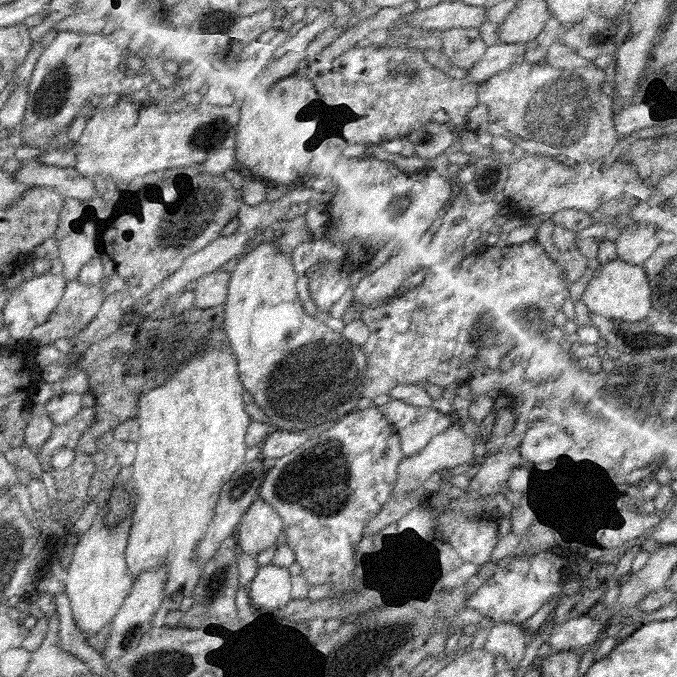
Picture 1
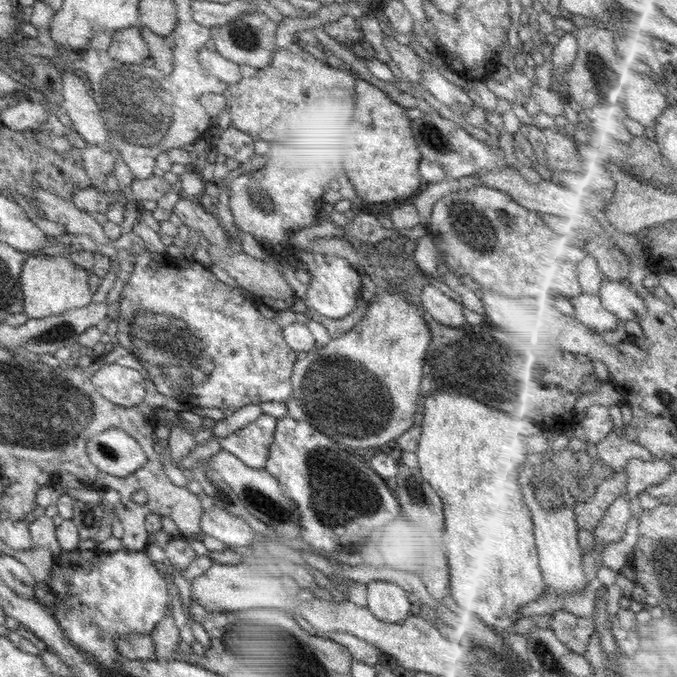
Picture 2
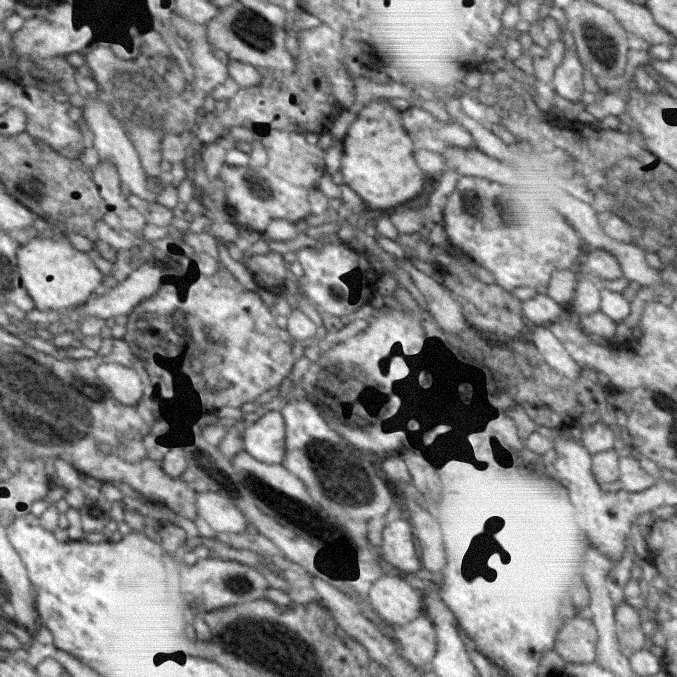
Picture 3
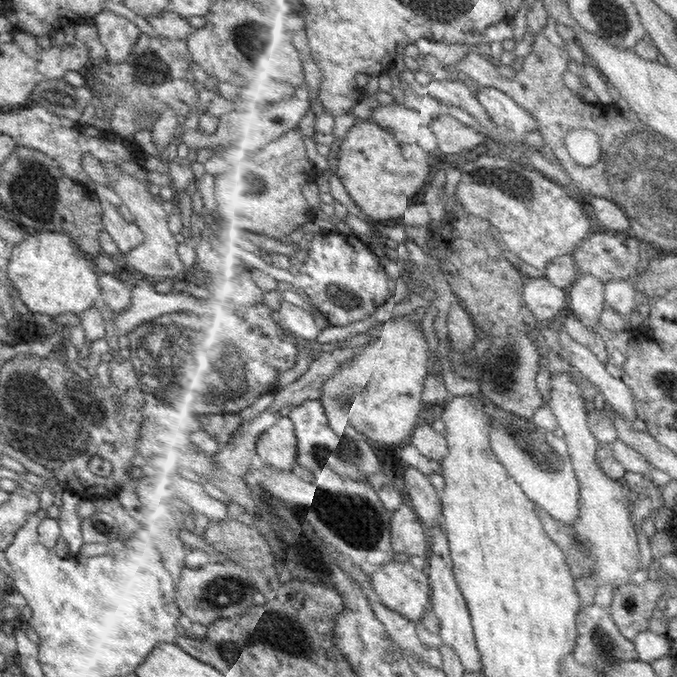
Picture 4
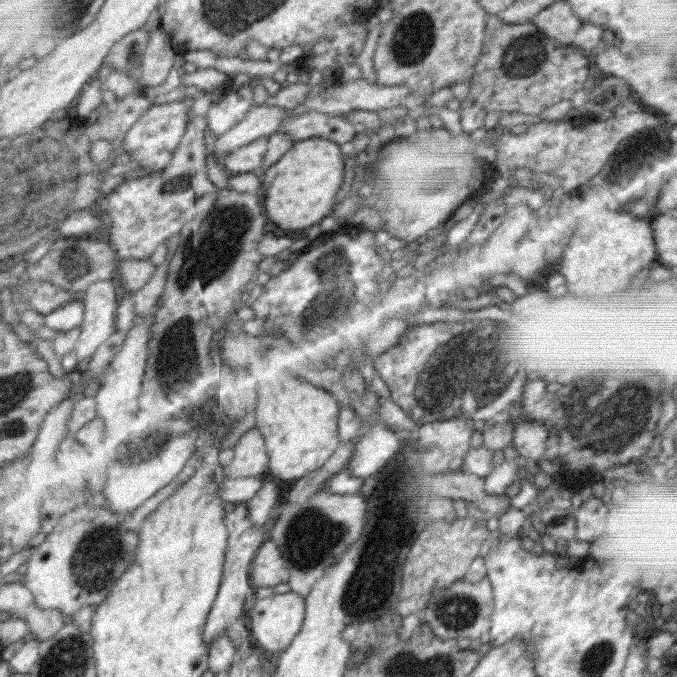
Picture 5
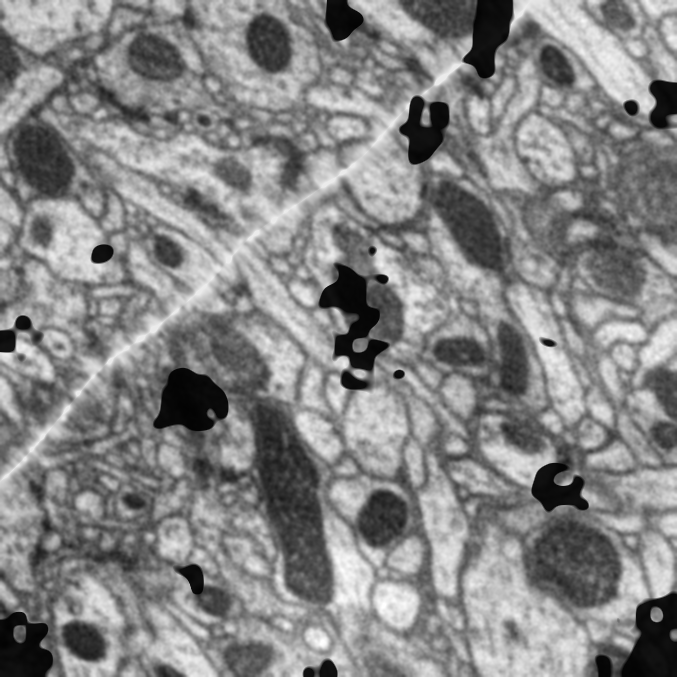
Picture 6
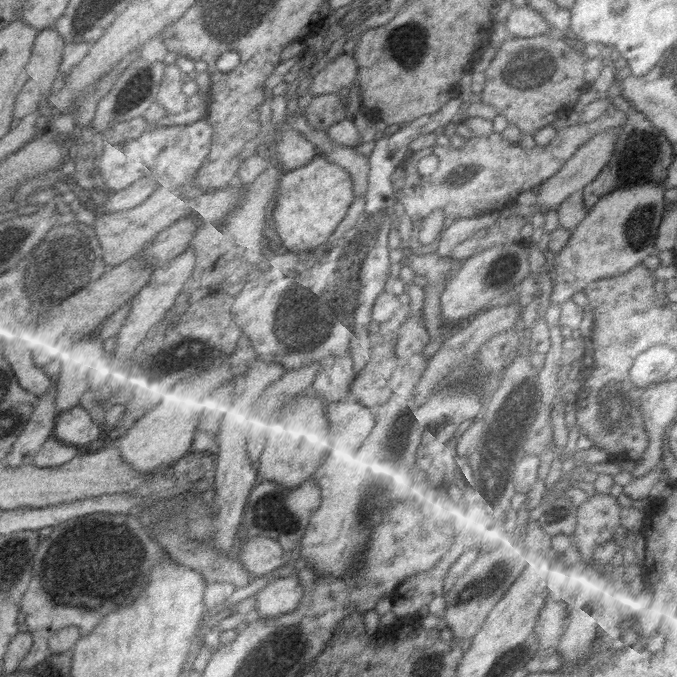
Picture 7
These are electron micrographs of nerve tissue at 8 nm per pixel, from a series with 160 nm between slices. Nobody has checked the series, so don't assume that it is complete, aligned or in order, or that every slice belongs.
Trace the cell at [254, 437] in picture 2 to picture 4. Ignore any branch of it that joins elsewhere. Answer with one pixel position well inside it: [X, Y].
[278, 449]

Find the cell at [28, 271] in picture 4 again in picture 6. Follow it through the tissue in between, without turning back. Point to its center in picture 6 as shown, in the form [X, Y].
[57, 230]

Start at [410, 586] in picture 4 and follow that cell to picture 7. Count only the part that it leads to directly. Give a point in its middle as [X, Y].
[280, 598]

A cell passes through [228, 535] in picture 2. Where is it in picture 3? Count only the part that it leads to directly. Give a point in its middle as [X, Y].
[221, 514]

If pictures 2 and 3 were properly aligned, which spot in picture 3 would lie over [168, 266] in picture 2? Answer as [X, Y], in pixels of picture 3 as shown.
[170, 261]

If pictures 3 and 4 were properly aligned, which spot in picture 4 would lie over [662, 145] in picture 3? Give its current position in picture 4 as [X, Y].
[667, 129]

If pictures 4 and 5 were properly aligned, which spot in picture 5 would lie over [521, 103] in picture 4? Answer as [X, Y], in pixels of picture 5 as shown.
[164, 107]

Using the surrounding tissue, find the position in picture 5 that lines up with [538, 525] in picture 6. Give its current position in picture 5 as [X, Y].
[138, 525]

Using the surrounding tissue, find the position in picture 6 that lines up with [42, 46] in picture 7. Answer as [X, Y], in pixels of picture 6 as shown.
[654, 29]

